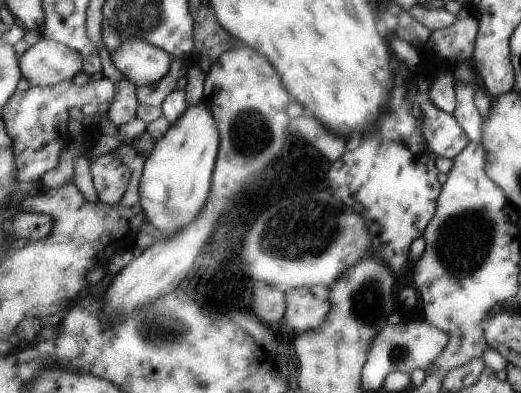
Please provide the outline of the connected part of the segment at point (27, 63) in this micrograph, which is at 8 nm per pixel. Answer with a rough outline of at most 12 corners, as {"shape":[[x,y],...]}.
{"shape":[[42,37],[20,57],[33,86],[54,86],[84,69],[84,55]]}

